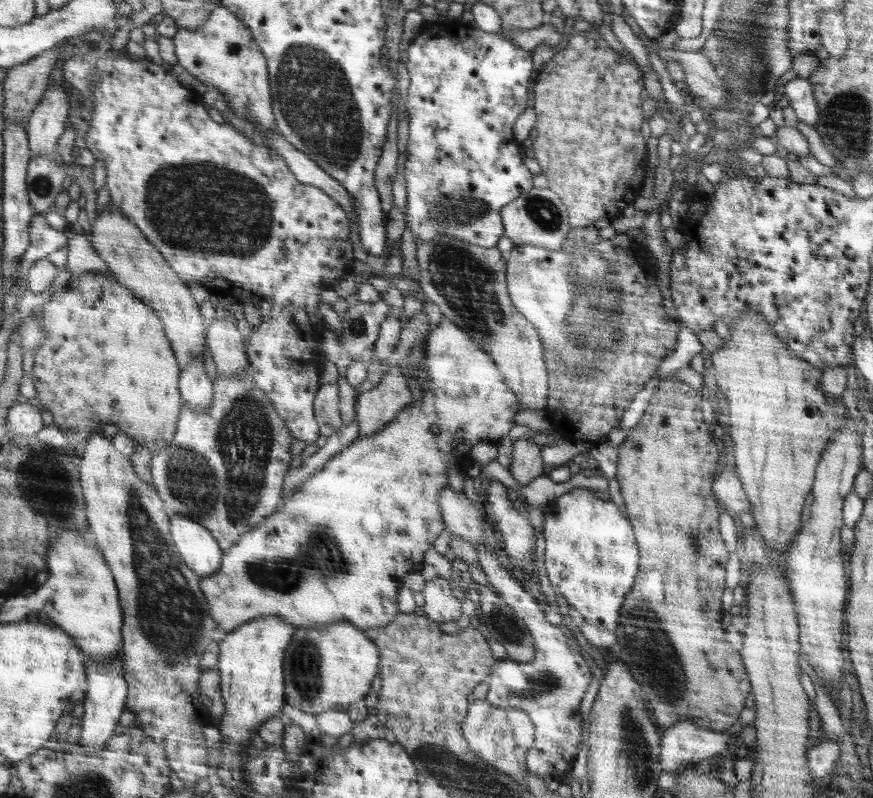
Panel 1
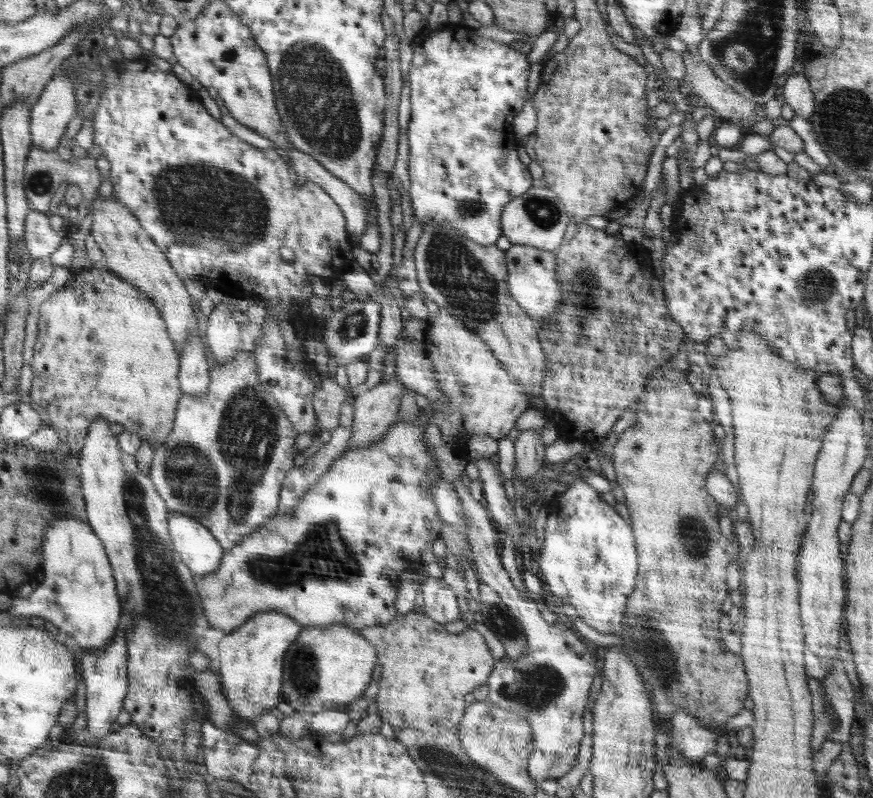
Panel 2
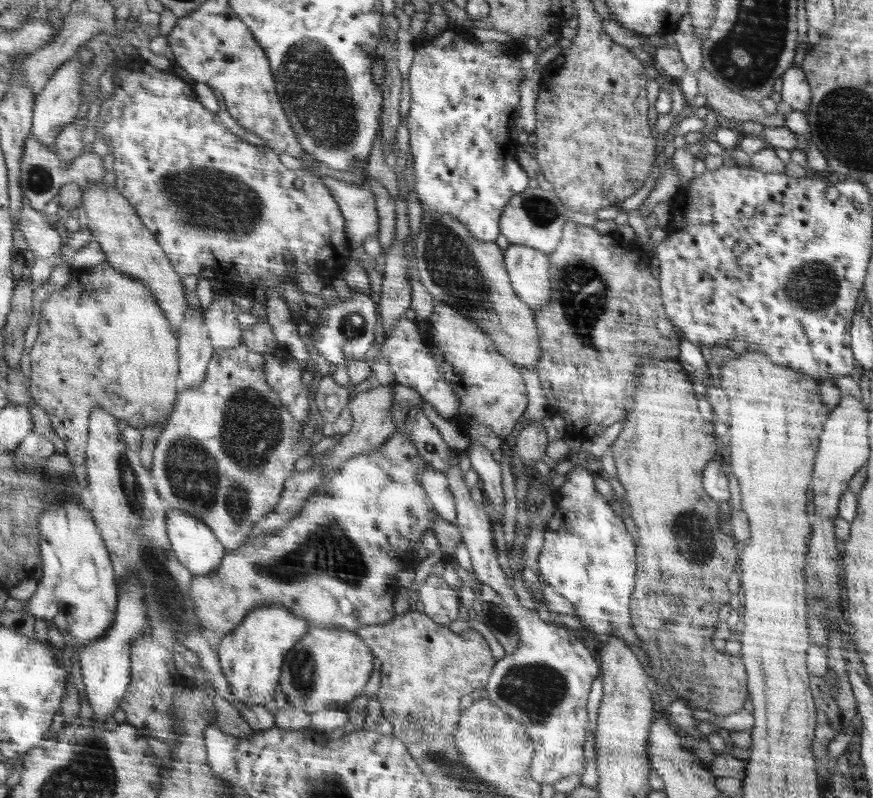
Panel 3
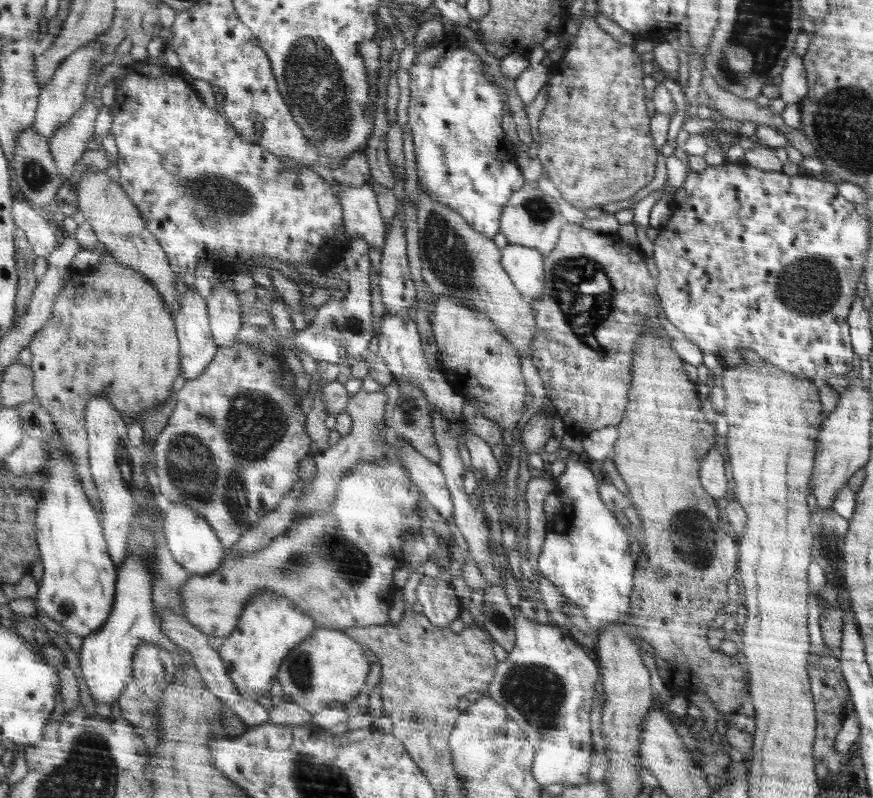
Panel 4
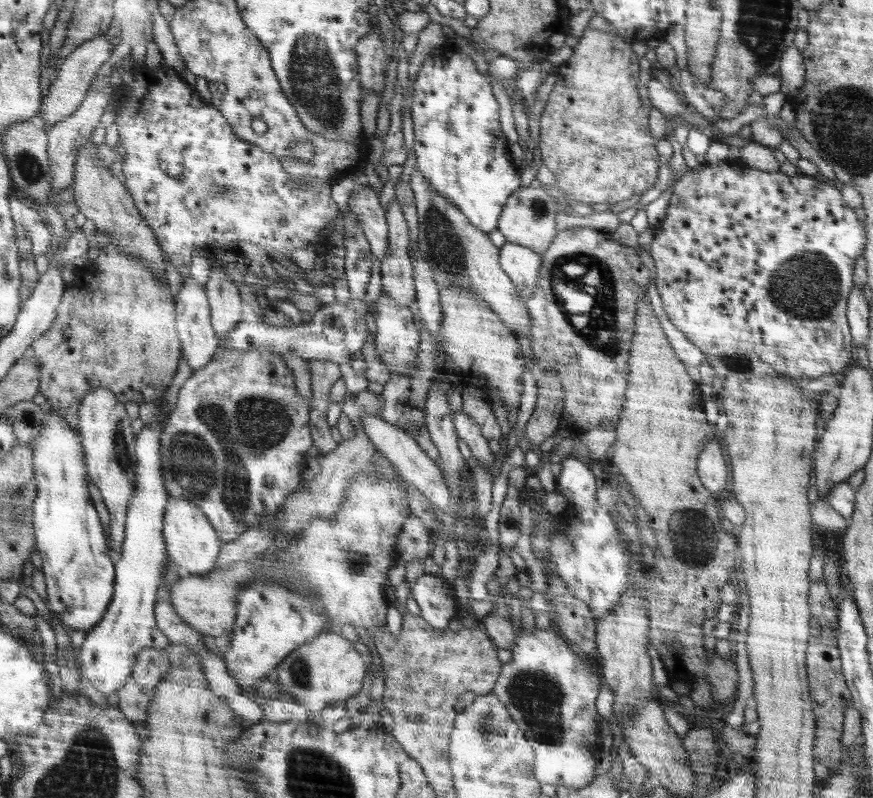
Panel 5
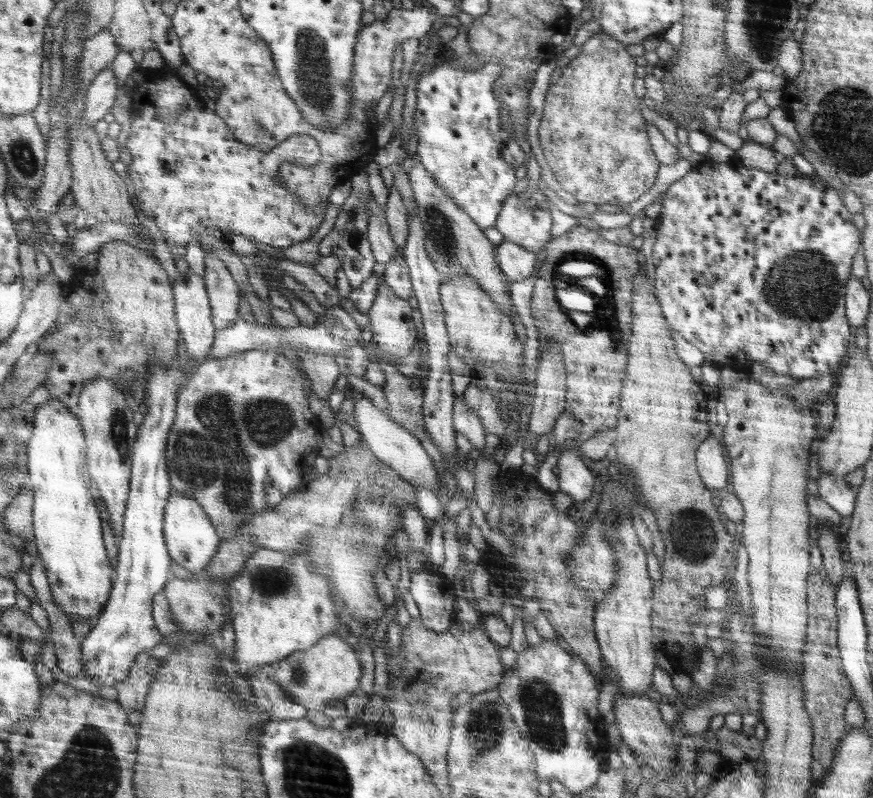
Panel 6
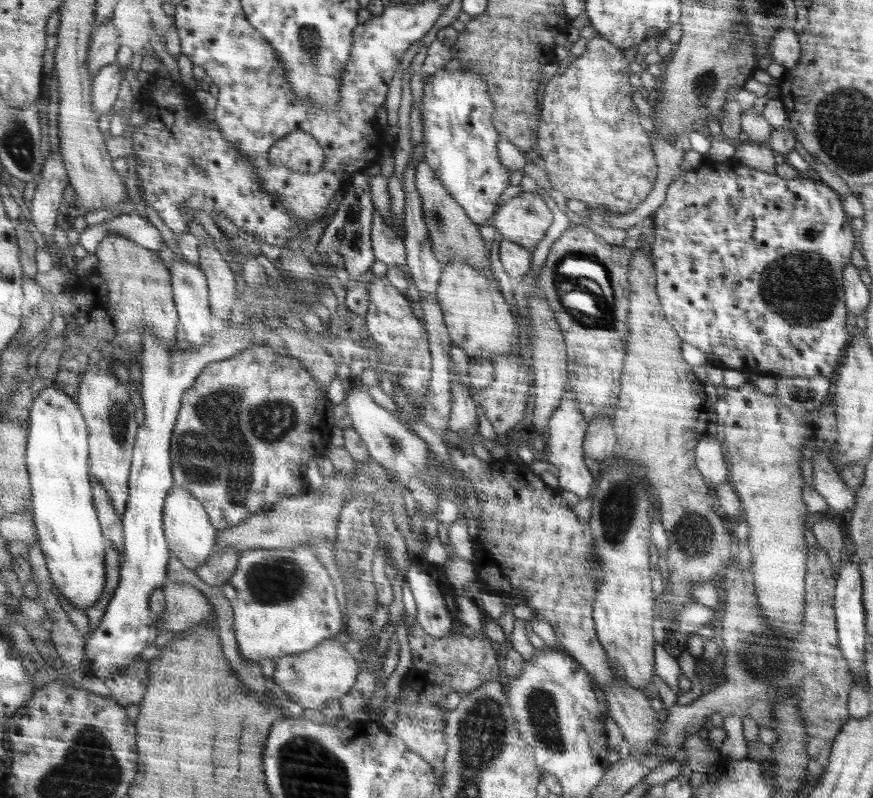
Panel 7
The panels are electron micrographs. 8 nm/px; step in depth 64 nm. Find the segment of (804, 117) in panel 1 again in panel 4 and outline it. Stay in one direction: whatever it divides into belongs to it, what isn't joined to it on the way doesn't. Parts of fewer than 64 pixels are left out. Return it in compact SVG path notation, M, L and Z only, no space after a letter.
M792 52L778 77L780 98L786 105L800 105L809 94L808 74L805 72L802 57Z

